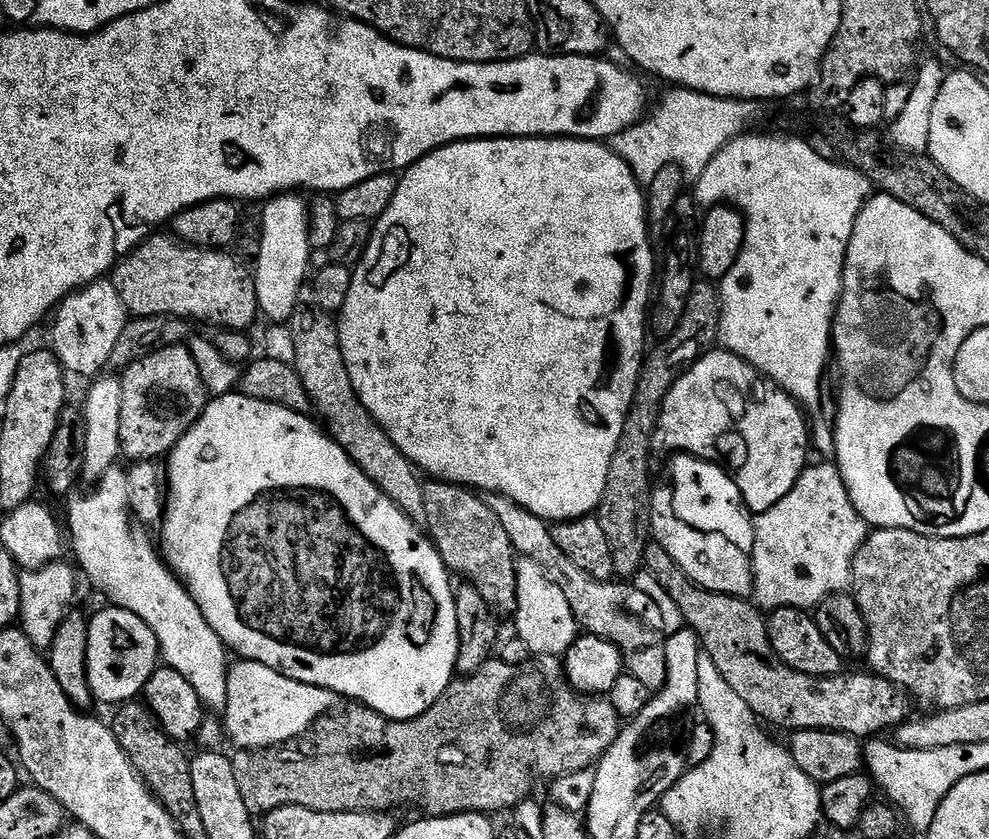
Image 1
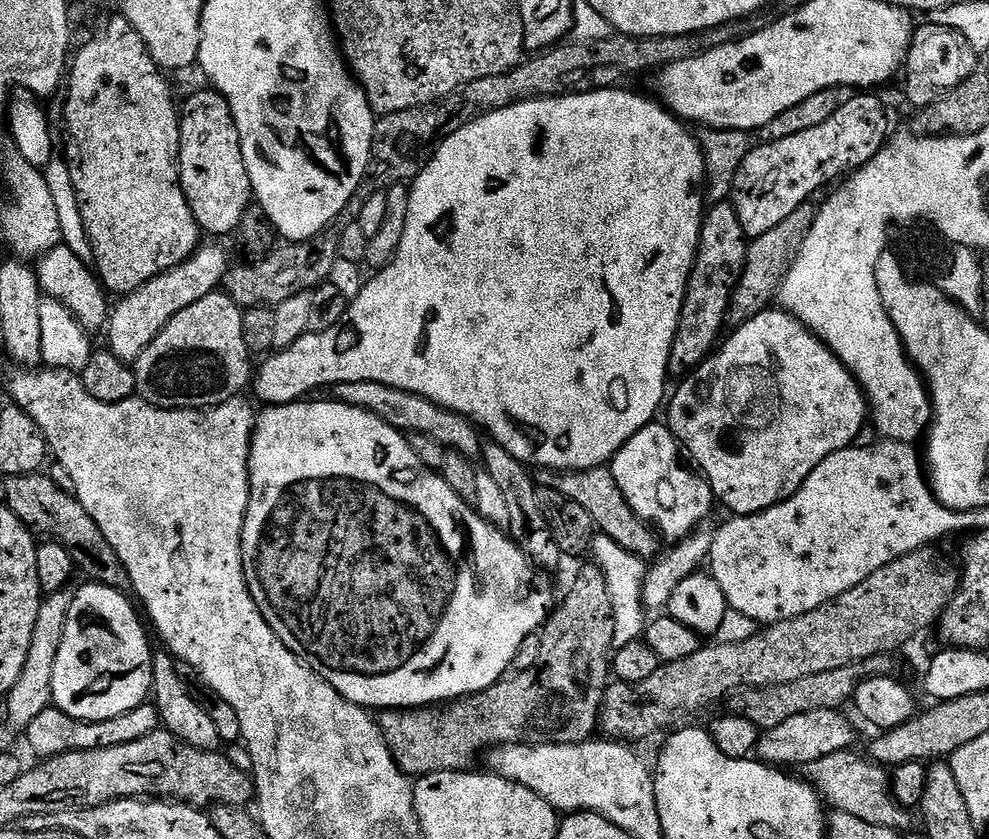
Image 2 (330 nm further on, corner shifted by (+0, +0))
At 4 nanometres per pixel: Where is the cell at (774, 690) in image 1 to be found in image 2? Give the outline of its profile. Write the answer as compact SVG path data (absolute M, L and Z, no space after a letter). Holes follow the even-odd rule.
M611 467L587 468L577 472L540 470L535 473L534 479L539 487L558 490L558 494L566 494L570 502L578 502L578 506L583 506L586 514L590 514L596 523L599 535L618 542L622 550L630 550L630 554L645 562L655 561L661 555L661 537L638 514L634 514L634 510L630 510L630 502L626 502L622 490L618 490L618 482Z

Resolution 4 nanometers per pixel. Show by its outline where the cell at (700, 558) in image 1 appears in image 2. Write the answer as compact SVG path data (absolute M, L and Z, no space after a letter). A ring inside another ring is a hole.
M653 422L638 430L638 434L634 434L634 438L630 438L630 442L618 450L610 467L618 482L618 490L622 490L634 514L648 512L648 516L652 516L652 524L660 520L664 528L672 528L672 532L684 532L690 536L707 521L704 519L712 512L714 497L712 488L703 476L698 474L692 480L696 472L688 476L693 469L684 460L676 464L680 456L682 445L667 423Z

